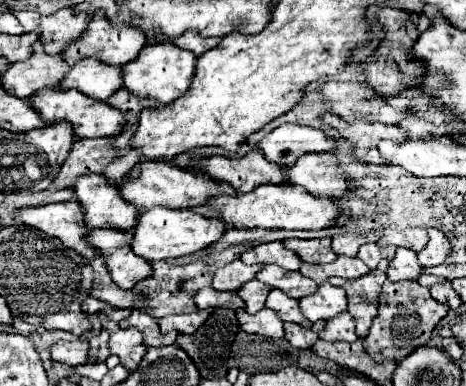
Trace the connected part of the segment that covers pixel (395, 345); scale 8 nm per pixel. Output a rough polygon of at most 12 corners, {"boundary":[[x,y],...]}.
{"boundary":[[386,281],[364,351],[402,361],[448,313],[416,281]]}

